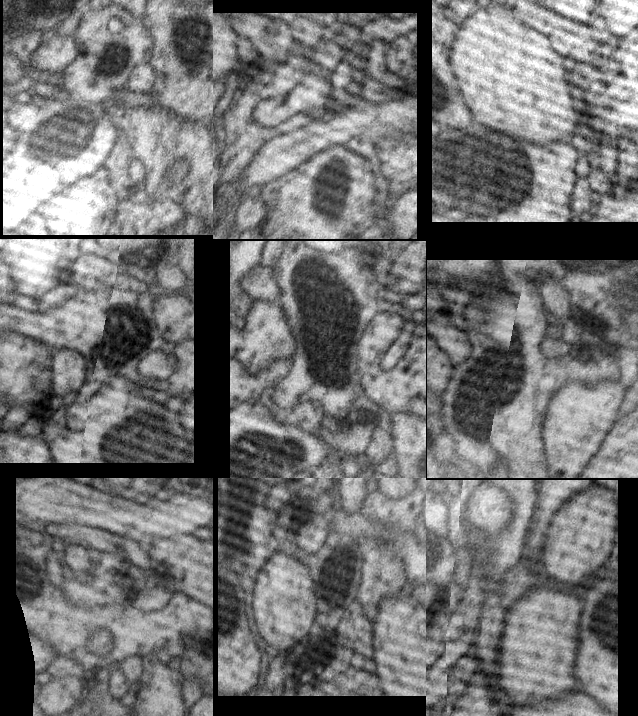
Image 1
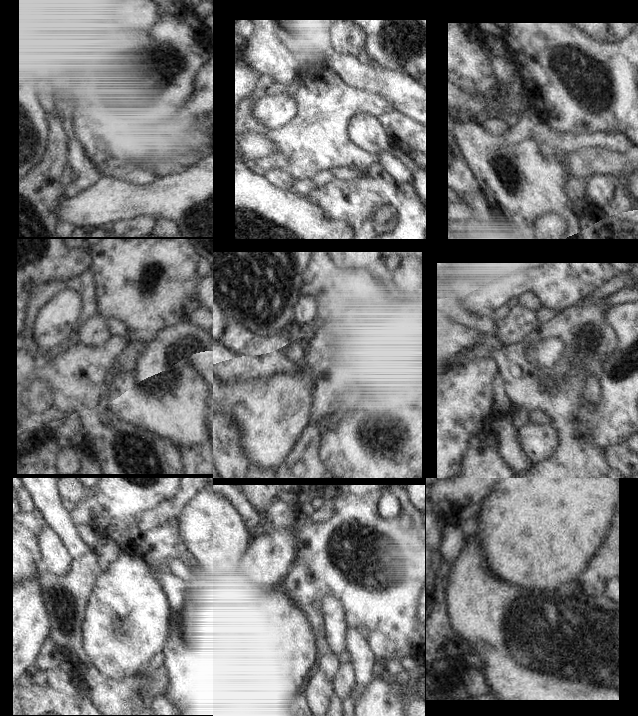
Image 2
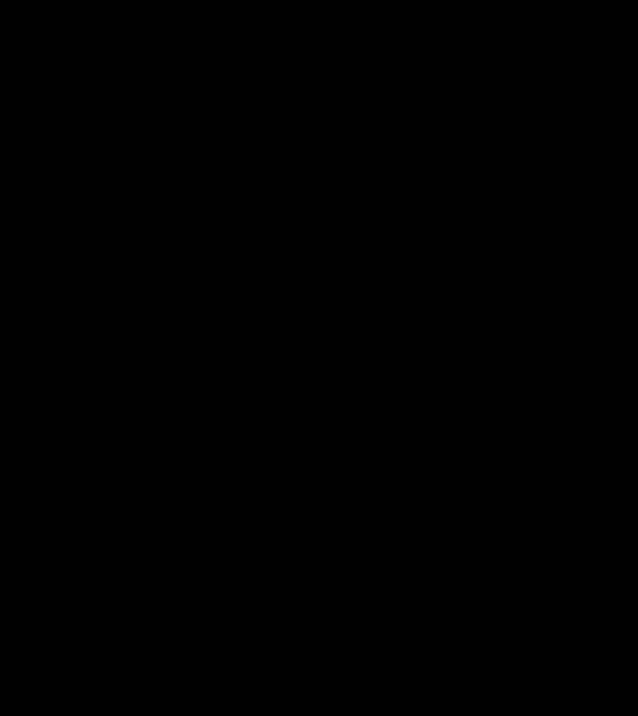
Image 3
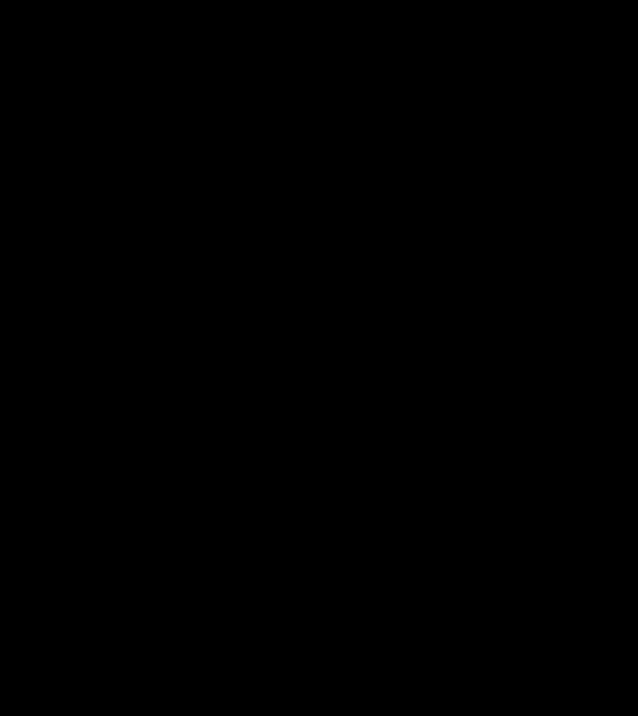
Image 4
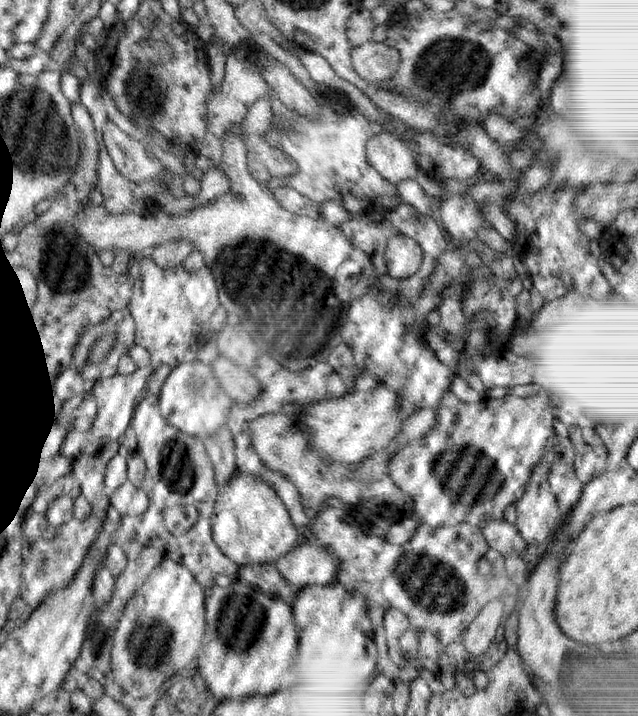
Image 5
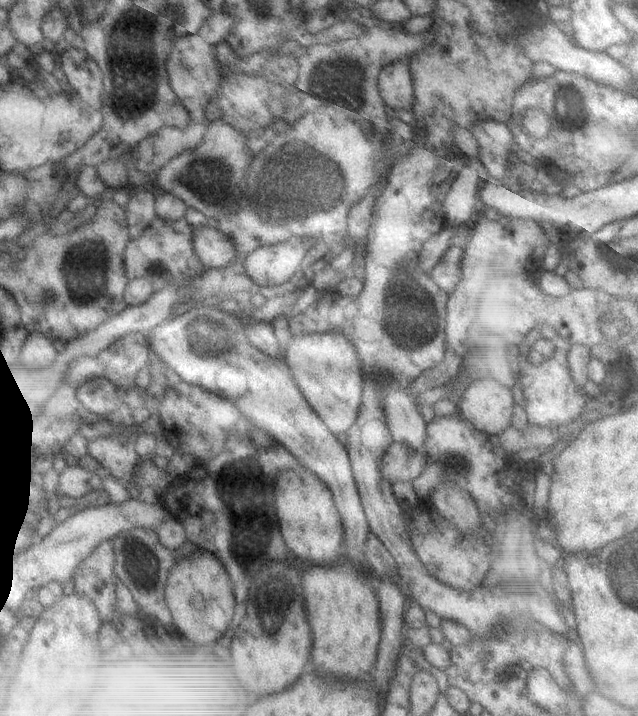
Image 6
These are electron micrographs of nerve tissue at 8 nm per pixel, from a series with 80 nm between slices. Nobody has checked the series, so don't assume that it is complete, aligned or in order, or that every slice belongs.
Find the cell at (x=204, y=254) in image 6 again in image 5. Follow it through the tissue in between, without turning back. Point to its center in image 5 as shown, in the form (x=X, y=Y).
(x=234, y=343)

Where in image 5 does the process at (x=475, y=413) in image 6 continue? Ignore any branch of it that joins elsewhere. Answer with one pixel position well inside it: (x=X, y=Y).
(x=500, y=535)

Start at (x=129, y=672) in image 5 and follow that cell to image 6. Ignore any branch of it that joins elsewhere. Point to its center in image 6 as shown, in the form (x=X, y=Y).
(x=200, y=596)

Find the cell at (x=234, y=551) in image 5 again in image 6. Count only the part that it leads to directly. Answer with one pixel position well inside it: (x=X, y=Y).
(x=309, y=522)

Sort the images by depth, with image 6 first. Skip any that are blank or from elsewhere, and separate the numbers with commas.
6, 1, 2, 5

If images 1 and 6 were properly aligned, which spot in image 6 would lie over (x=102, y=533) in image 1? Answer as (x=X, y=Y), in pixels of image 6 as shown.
(x=621, y=225)

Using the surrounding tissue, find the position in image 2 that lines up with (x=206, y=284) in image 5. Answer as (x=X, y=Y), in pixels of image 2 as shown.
(x=179, y=244)

